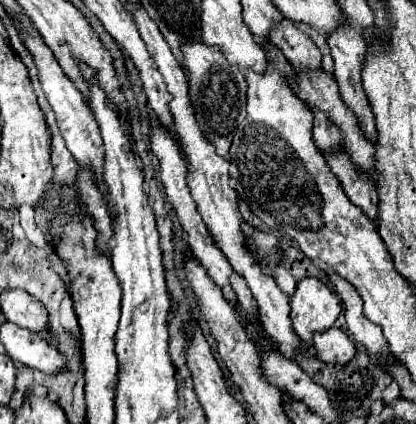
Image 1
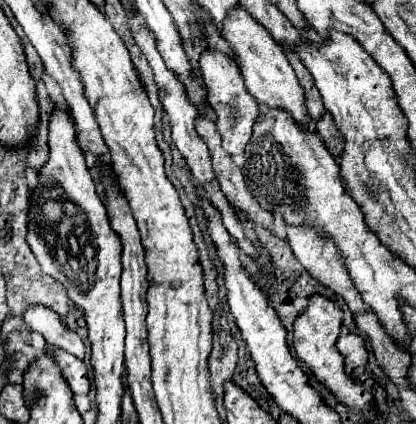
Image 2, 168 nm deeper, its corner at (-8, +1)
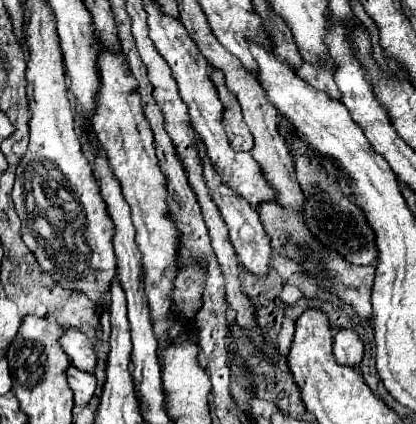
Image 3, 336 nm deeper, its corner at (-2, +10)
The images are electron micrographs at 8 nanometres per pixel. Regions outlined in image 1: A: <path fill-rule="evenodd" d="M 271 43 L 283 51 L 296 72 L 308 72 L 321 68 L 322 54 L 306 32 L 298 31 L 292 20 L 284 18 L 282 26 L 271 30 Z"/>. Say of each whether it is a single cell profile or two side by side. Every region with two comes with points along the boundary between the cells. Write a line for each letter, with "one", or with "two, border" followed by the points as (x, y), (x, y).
A: one

